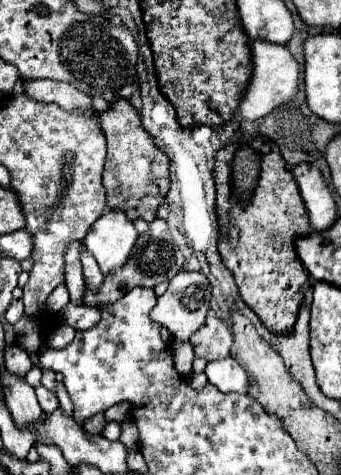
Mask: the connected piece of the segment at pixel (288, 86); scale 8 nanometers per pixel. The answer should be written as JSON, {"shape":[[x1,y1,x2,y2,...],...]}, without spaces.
{"shape":[[253,41,251,57,253,57,253,75,247,93,239,105,239,113,247,121,259,121,271,115,275,109,289,105,295,99,295,93,299,91,299,65,285,45,275,45,267,41]]}

